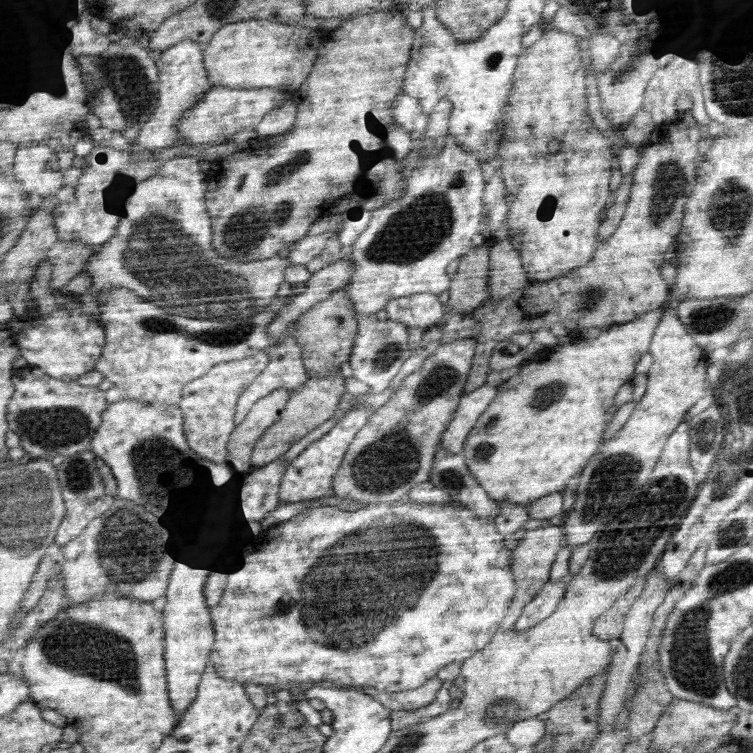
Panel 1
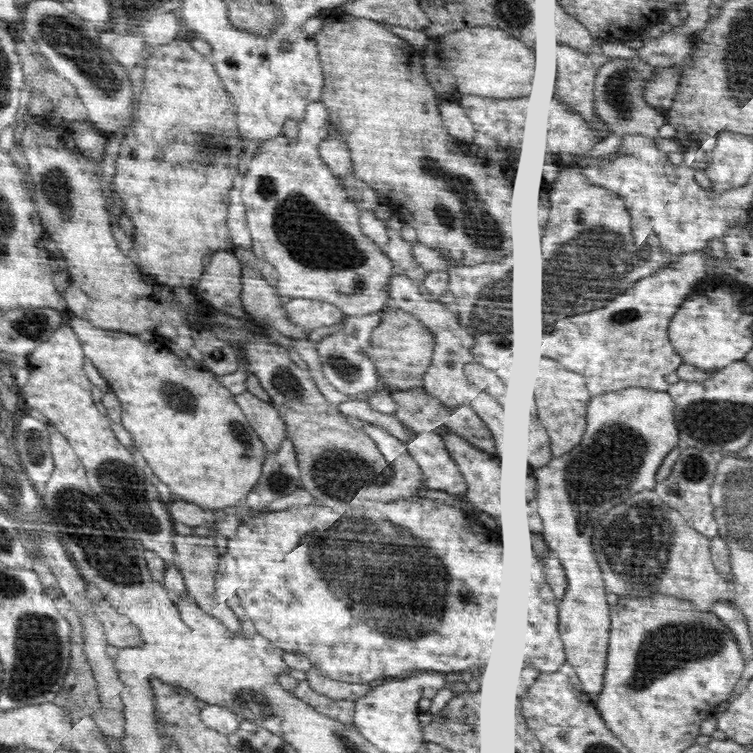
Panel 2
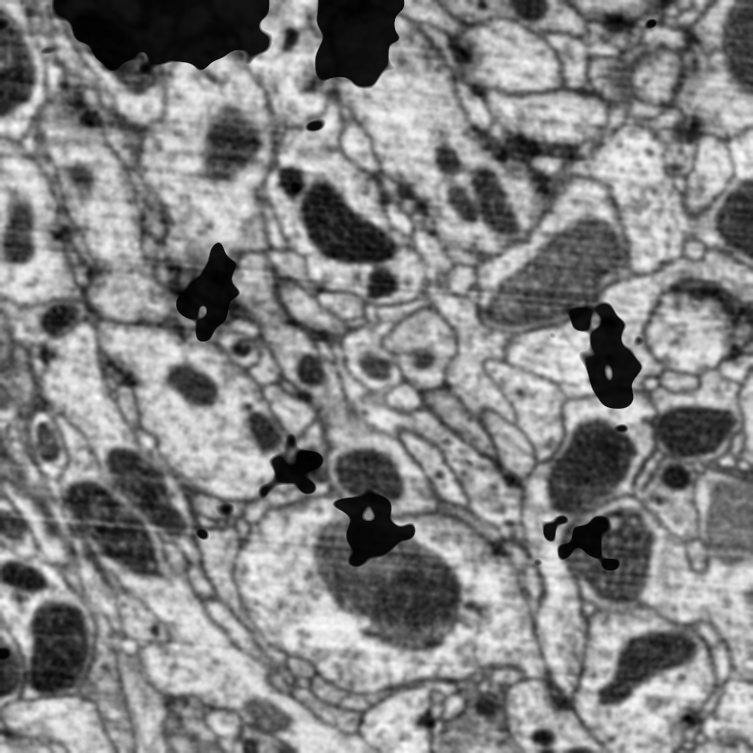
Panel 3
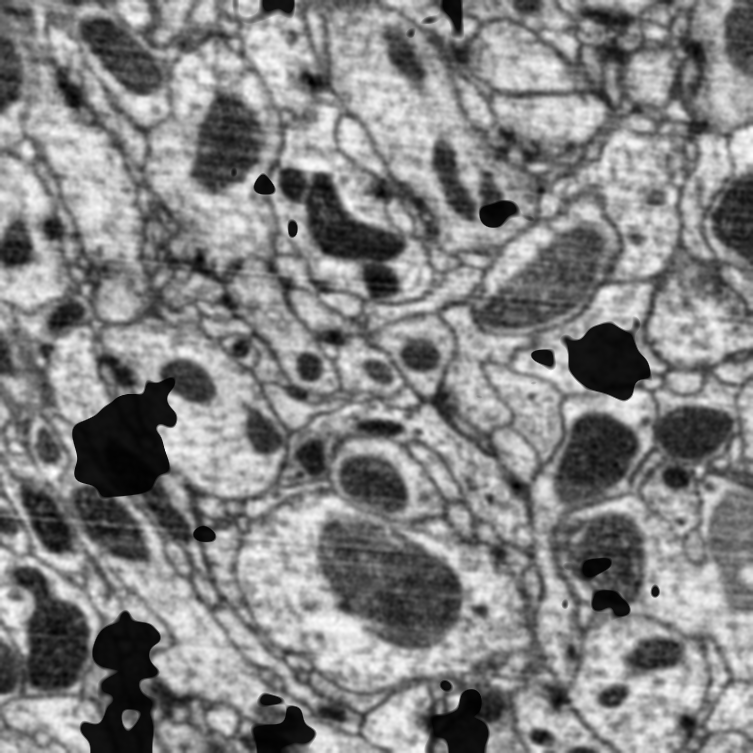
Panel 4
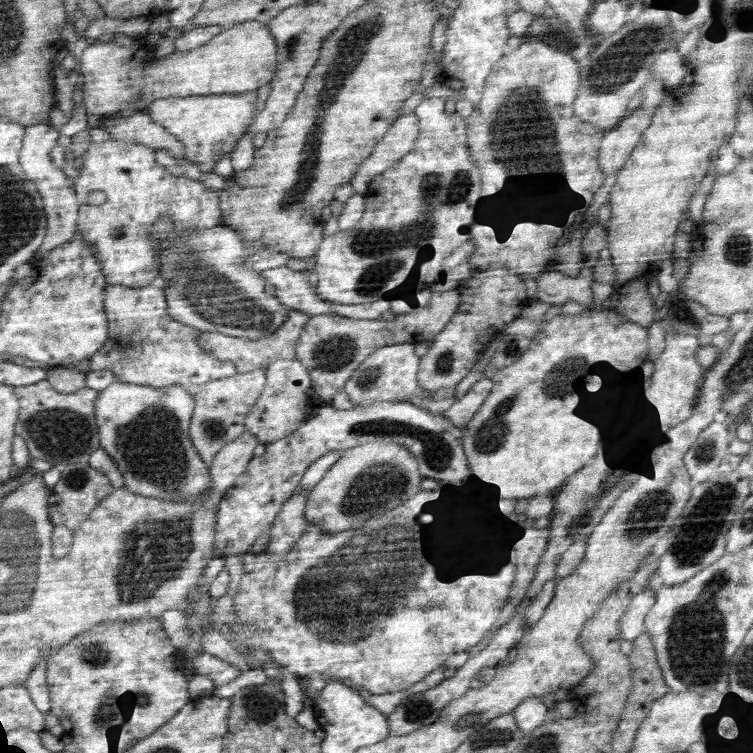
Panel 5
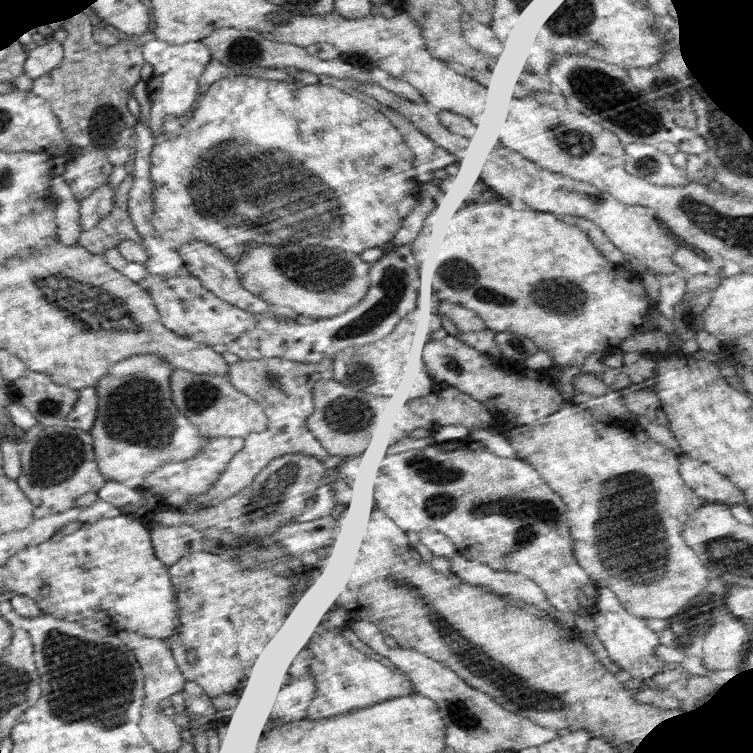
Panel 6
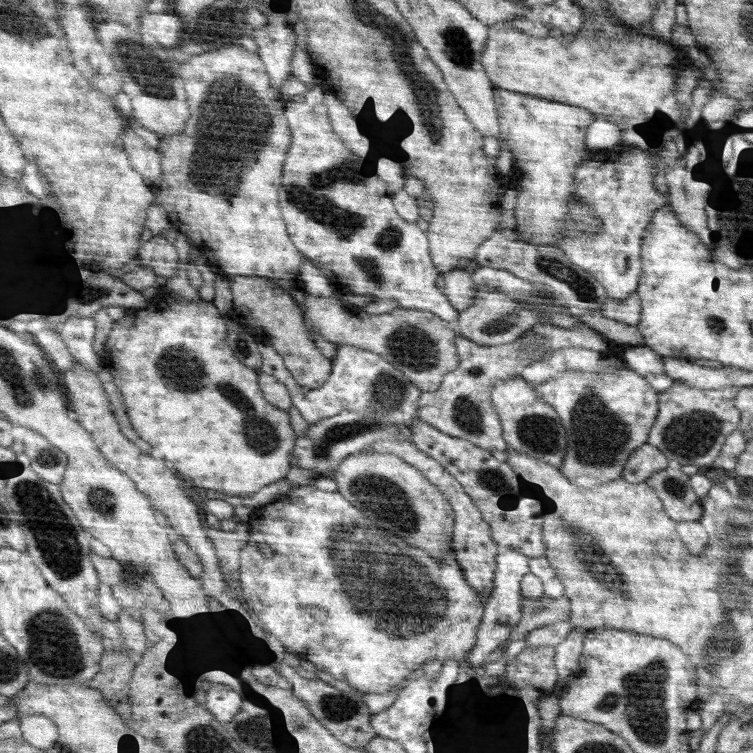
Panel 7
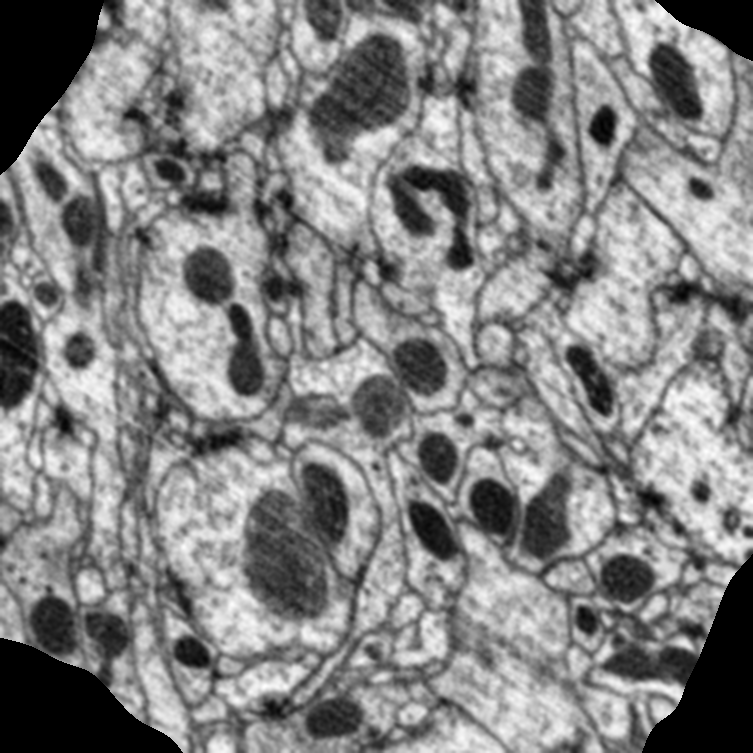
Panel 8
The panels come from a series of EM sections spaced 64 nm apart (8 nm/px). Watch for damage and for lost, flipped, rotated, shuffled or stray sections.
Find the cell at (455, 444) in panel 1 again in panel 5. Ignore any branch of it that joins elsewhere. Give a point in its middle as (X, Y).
(465, 407)

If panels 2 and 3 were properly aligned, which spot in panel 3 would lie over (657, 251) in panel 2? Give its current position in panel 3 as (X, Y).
(634, 258)

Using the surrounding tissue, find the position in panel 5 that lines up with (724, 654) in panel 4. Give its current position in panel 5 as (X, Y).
(28, 654)

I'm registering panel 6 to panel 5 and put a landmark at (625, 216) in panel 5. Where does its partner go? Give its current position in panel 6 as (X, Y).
(686, 417)

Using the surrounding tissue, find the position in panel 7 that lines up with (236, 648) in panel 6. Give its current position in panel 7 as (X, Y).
(613, 184)

